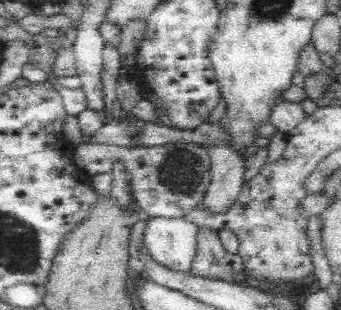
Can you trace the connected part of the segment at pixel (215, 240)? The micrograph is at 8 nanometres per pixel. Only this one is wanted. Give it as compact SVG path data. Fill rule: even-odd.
M198 227L197 253L190 274L214 280L227 280L236 270L243 270L242 257L226 252L219 231Z

